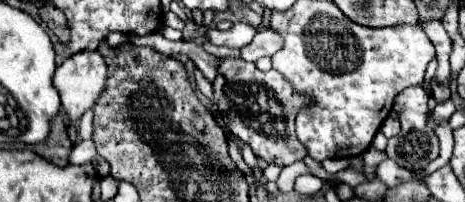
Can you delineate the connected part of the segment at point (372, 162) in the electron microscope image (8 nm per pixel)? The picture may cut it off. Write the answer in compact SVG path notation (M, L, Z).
M370 146L364 152L364 162L366 162L366 178L374 178L374 168L378 162L382 162L384 158L388 158L382 150L376 150L374 146Z

